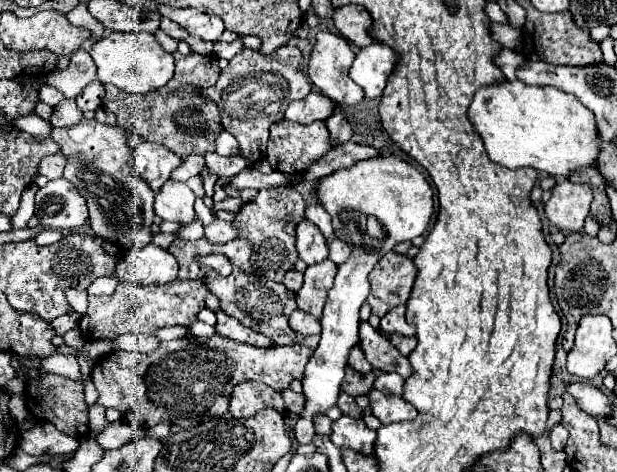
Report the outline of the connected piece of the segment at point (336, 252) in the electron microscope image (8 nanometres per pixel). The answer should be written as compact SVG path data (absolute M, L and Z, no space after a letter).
M341 239L329 241L329 259L331 259L335 265L343 263L347 257L349 257L349 245L347 245L347 243L343 243Z

